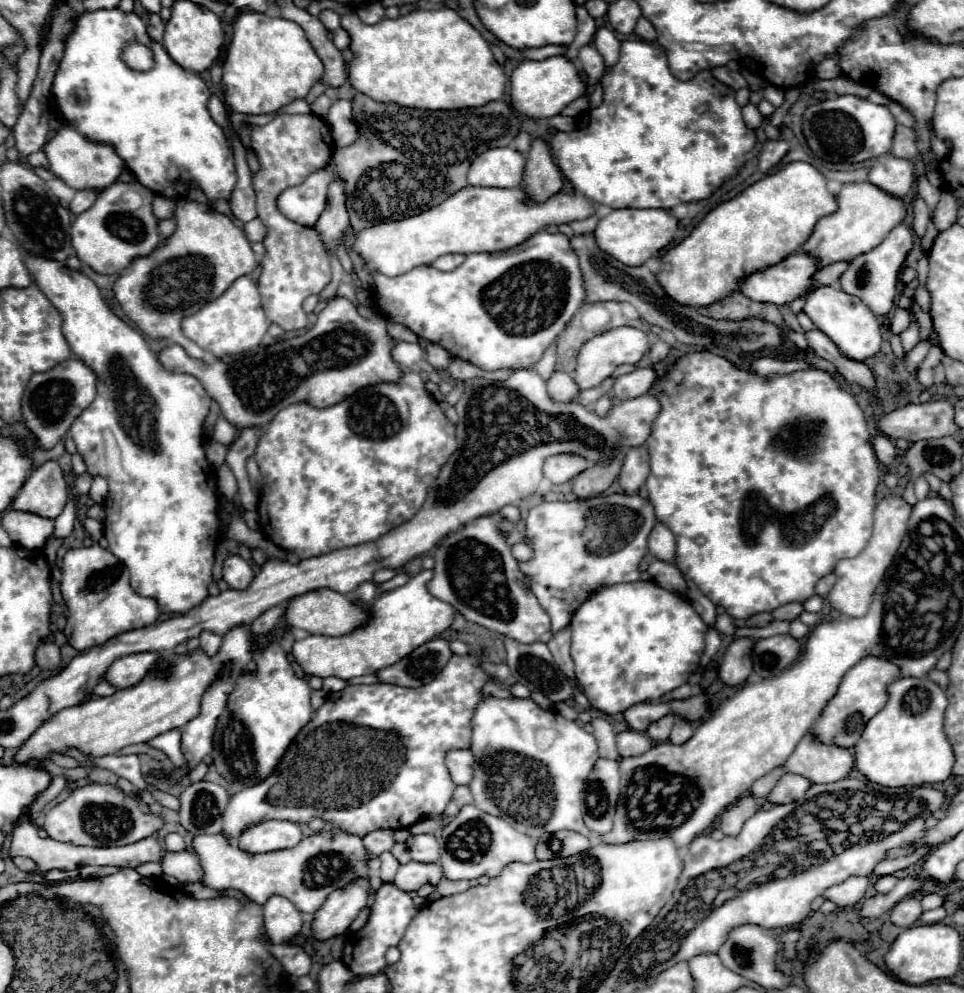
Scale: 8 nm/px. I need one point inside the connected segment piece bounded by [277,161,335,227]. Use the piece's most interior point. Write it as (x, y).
(303, 203)

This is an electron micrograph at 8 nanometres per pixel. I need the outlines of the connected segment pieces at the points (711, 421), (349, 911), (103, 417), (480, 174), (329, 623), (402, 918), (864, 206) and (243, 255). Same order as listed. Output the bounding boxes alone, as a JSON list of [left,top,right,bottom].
[[645,351,881,619],[313,877,369,939],[25,255,221,615],[467,147,525,187],[283,589,369,635],[341,883,419,977],[801,183,905,267],[113,199,257,359]]

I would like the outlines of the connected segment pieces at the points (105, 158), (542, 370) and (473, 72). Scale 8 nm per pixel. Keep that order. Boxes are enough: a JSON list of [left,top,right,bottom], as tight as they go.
[[43,125,125,191],[535,345,557,379],[341,7,505,111]]

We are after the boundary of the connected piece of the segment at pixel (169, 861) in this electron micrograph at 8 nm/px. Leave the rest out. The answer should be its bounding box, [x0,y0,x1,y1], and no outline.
[161,851,203,883]

